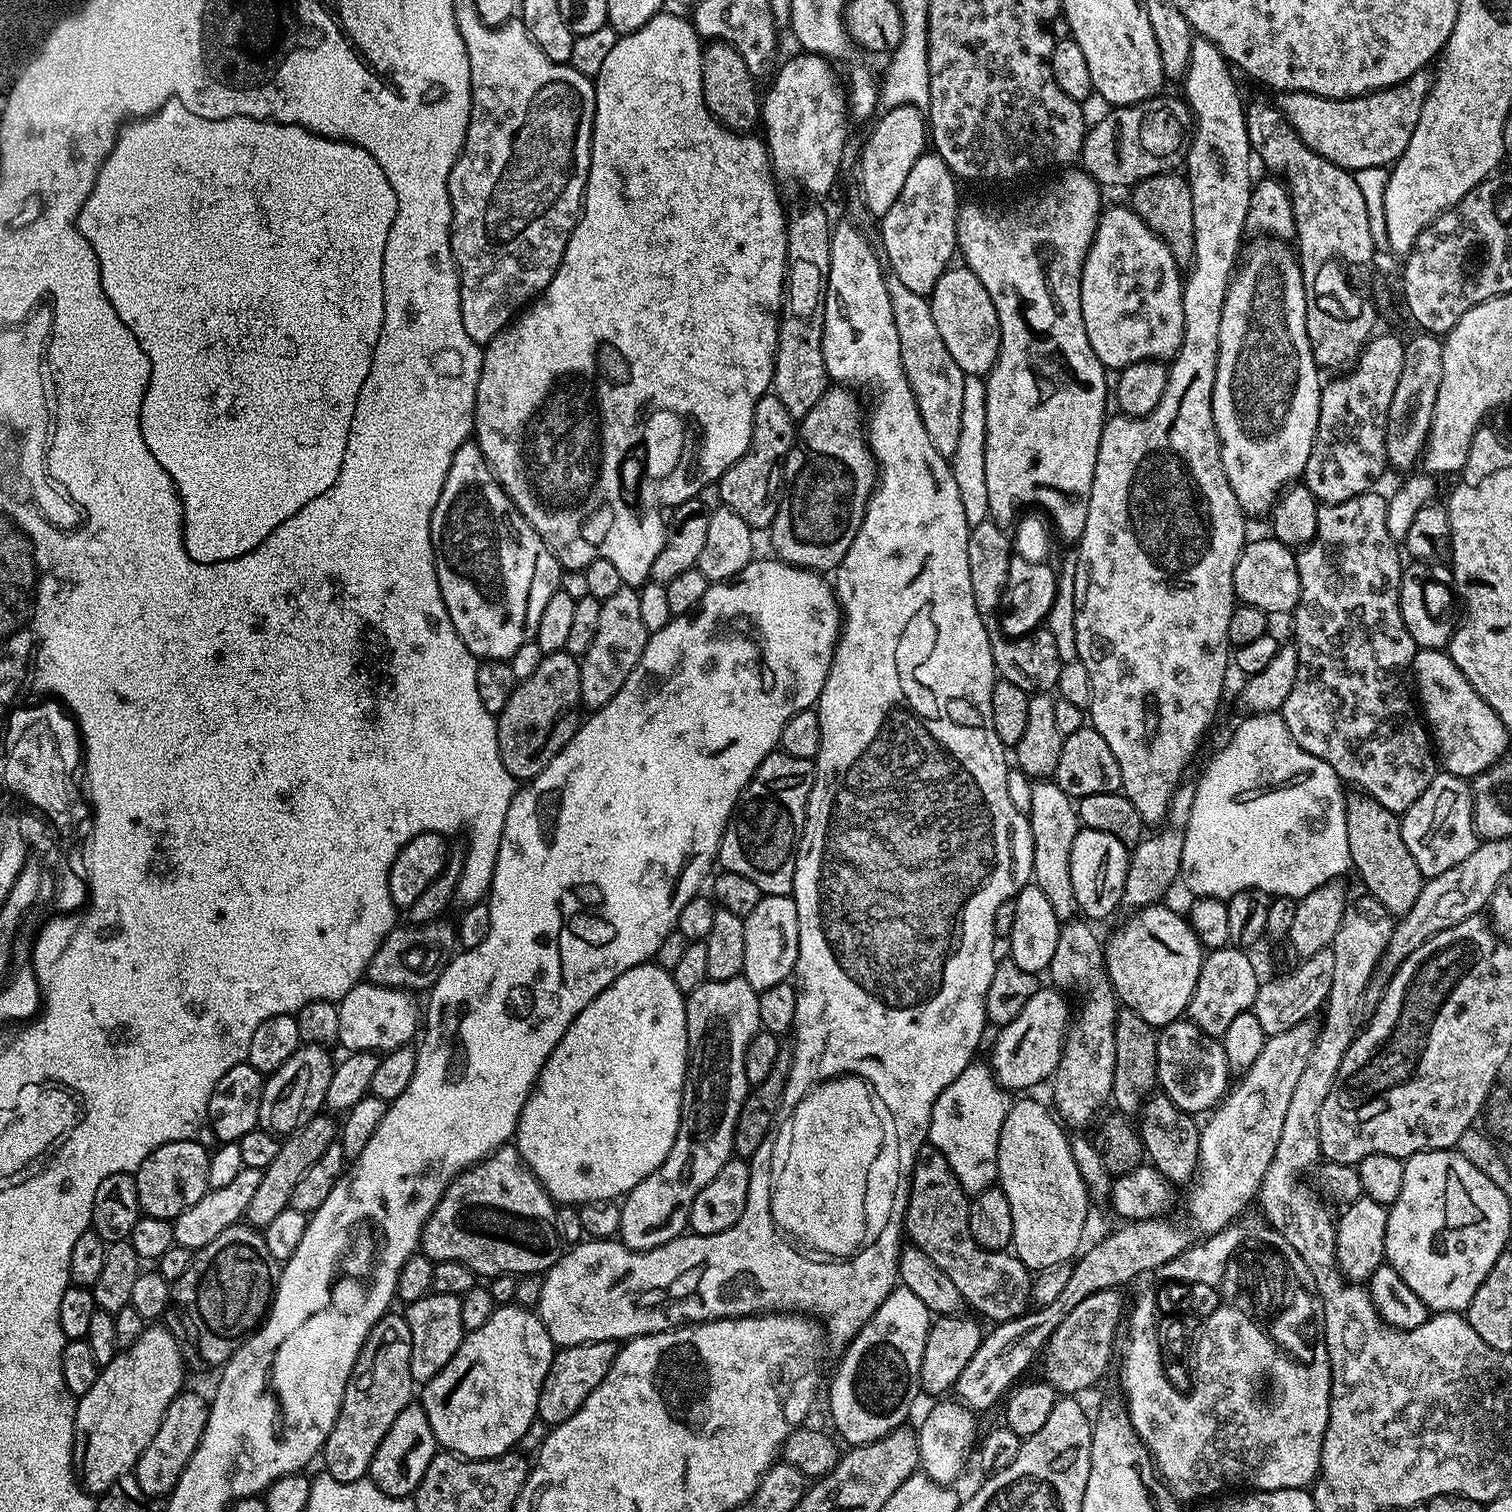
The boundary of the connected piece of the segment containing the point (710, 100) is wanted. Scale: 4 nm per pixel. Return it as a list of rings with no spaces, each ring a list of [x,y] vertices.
[[[712,42],[702,52],[702,90],[706,106],[712,115],[726,128],[741,134],[748,134],[762,120],[762,96],[756,93],[757,77],[746,66],[742,54],[734,46]]]

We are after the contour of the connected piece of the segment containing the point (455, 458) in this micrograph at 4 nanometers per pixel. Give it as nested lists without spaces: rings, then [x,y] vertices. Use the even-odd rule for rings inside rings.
[[[474,442],[462,444],[452,453],[452,461],[444,473],[444,485],[436,505],[430,509],[428,538],[431,555],[436,557],[436,586],[442,590],[446,618],[458,630],[458,638],[466,646],[469,657],[511,661],[518,646],[536,639],[542,609],[550,602],[550,594],[561,587],[562,569],[556,553],[516,509],[516,503],[497,482],[492,467]]]

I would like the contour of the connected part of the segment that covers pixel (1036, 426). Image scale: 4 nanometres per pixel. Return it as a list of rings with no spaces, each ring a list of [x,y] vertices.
[[[1068,170],[1060,174],[1065,174],[1065,176],[1058,177],[1041,196],[1036,196],[1033,200],[1024,200],[1017,208],[1012,208],[1009,212],[999,212],[996,208],[983,208],[980,204],[961,203],[956,218],[956,242],[962,256],[964,252],[963,263],[975,274],[978,282],[982,282],[982,286],[986,286],[986,294],[990,294],[990,302],[994,302],[994,310],[998,310],[1000,349],[998,358],[994,362],[992,371],[988,373],[985,383],[985,470],[991,519],[1001,526],[1008,526],[1008,523],[1011,525],[1021,515],[1020,508],[1026,507],[1027,504],[1037,504],[1038,507],[1045,508],[1052,515],[1051,523],[1056,532],[1060,531],[1062,539],[1076,542],[1086,530],[1086,514],[1092,497],[1098,446],[1106,419],[1104,411],[1107,410],[1108,404],[1110,408],[1110,376],[1103,362],[1098,358],[1098,354],[1094,354],[1094,350],[1090,346],[1090,338],[1086,338],[1086,326],[1082,322],[1082,302],[1080,301],[1080,279],[1084,269],[1084,259],[1092,245],[1102,211],[1102,203],[1100,204],[1102,188],[1096,183],[1096,179],[1087,172],[1072,171],[1076,170]]]

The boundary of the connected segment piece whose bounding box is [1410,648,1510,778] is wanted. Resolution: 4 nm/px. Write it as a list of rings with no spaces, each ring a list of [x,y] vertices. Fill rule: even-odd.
[[[1420,648],[1412,660],[1411,675],[1416,675],[1415,695],[1418,697],[1418,708],[1430,729],[1435,751],[1443,771],[1475,778],[1509,751],[1510,734],[1494,714],[1492,707],[1483,700],[1470,686],[1466,674],[1454,666],[1447,651],[1439,648]]]

